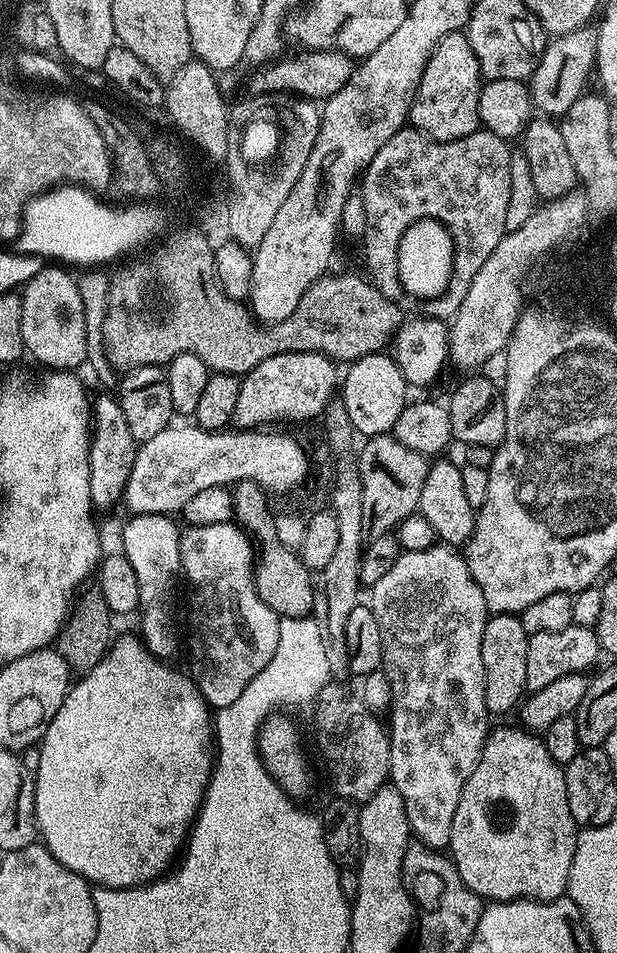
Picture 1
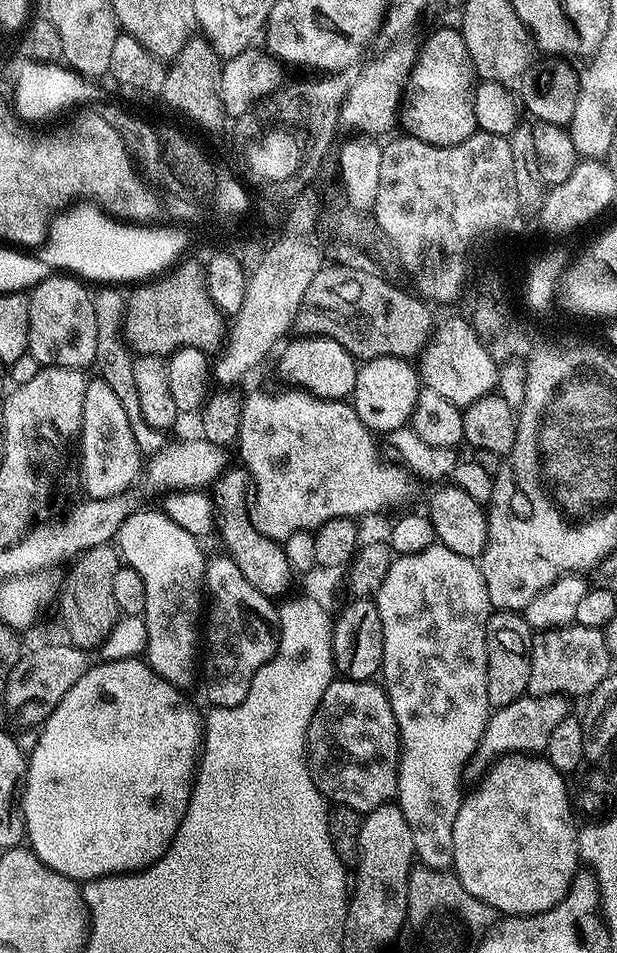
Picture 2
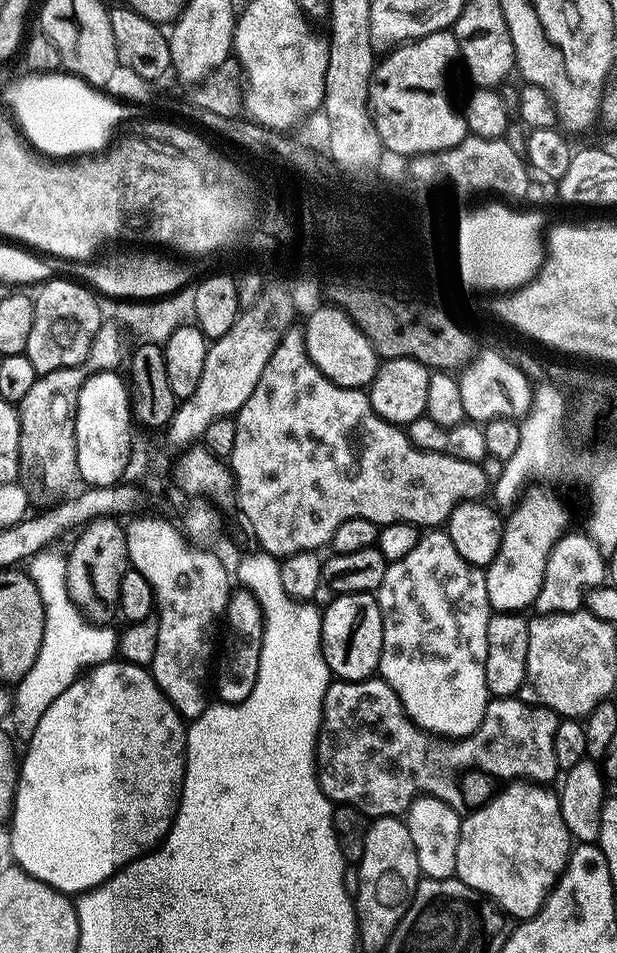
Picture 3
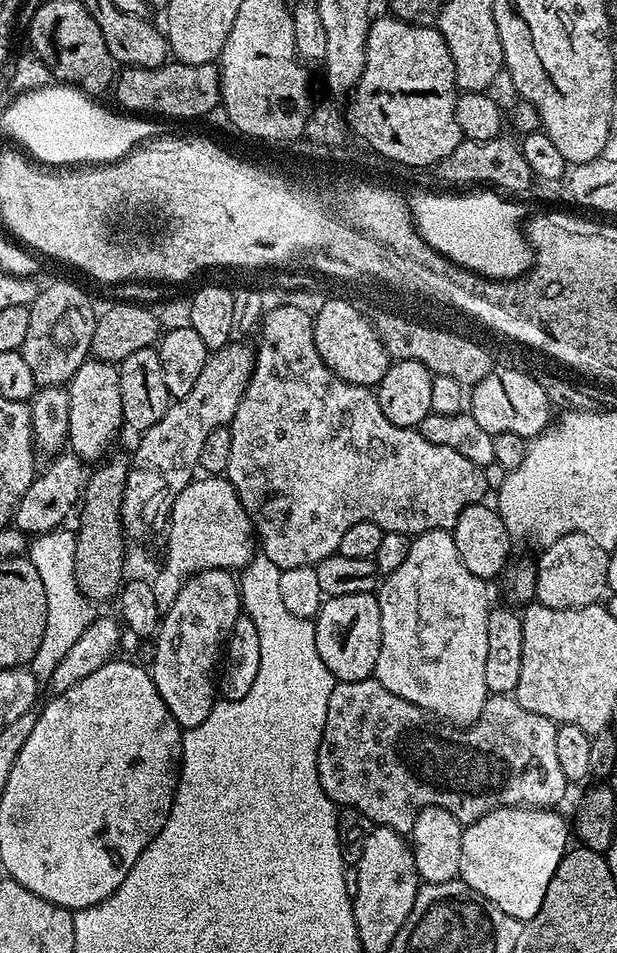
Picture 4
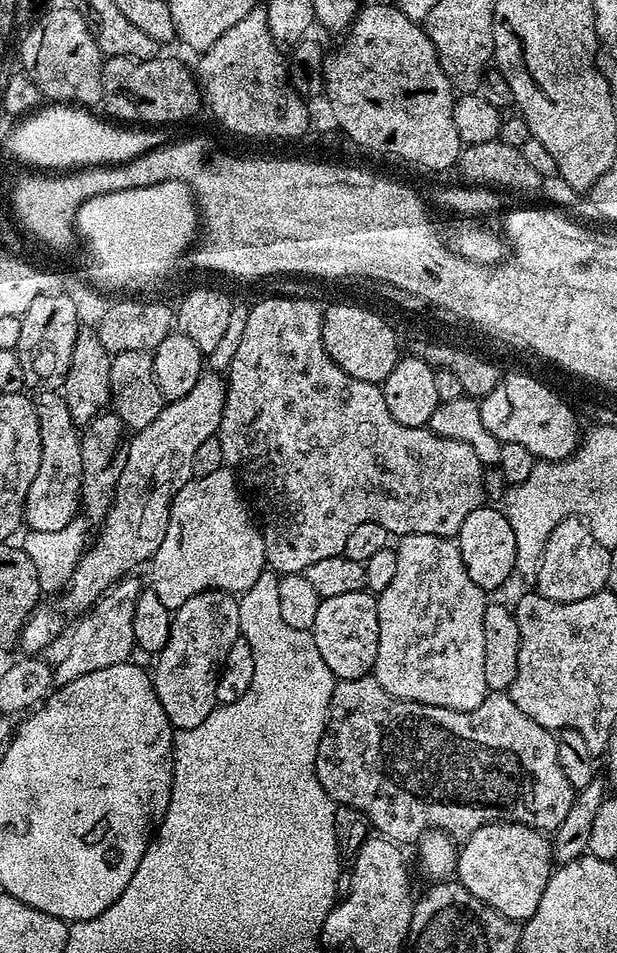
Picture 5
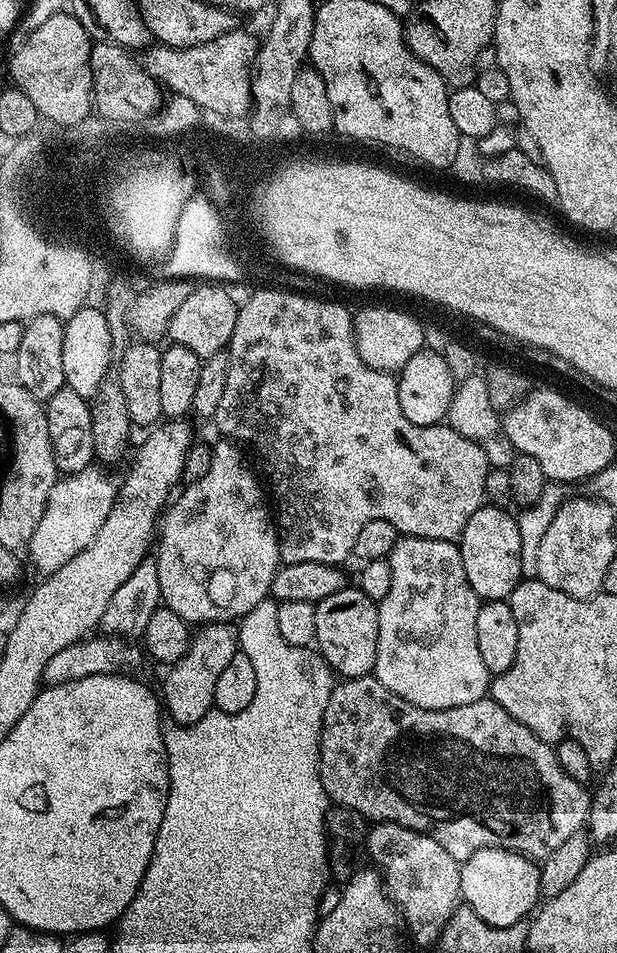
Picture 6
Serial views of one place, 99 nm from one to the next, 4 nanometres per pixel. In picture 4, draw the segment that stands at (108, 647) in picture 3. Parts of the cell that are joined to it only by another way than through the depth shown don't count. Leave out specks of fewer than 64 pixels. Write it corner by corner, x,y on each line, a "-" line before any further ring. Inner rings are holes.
55,530
37,535
26,549
26,558
38,570
42,587
46,589
46,630
40,646
29,663
29,669
38,680
48,680
59,662
66,656
70,646
78,640
98,616
88,600
78,590
74,562
76,561
76,533
69,530

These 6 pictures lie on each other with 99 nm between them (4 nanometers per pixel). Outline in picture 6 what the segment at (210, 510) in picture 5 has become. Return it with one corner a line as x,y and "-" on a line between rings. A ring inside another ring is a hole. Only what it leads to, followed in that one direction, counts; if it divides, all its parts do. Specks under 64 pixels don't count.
227,438
217,441
212,444
210,470
206,478
187,485
183,489
185,492
167,505
158,528
158,547
154,552
163,607
174,610
174,614
189,626
236,622
241,616
250,614
258,602
269,599
272,579
277,568
281,567
274,516
253,465
244,461
245,453
233,441

